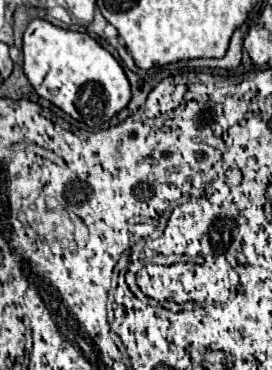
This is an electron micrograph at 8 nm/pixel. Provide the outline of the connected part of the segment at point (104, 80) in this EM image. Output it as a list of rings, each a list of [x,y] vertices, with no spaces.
[[[37,18],[23,34],[23,56],[25,76],[35,92],[91,128],[109,122],[131,100],[131,86],[121,64],[89,34],[65,30]]]

